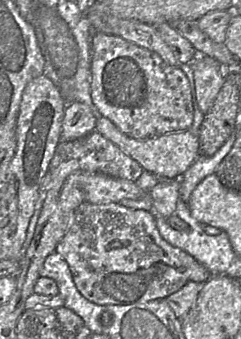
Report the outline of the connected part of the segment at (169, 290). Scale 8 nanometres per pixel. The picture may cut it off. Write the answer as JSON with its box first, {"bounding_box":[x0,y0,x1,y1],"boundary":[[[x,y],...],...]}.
{"bounding_box":[56,201,214,305],"boundary":[[[84,201],[56,250],[68,263],[78,291],[98,305],[129,305],[164,299],[189,282],[207,282],[214,274],[160,235],[155,217],[119,203]]]}

